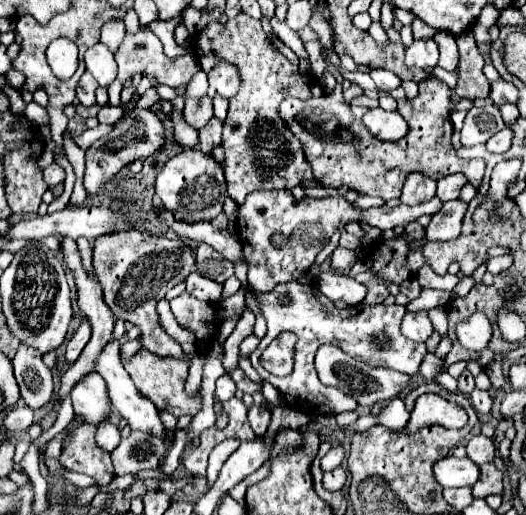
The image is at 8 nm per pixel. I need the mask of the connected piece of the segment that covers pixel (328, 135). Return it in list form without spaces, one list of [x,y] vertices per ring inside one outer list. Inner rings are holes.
[[[427,79],[419,83],[419,95],[415,99],[399,99],[401,115],[407,117],[409,135],[387,143],[373,137],[363,121],[357,121],[351,115],[349,105],[343,99],[341,87],[337,85],[335,91],[329,95],[313,97],[313,99],[295,99],[287,97],[281,103],[281,117],[301,139],[305,157],[313,169],[313,177],[325,187],[349,187],[359,191],[361,195],[381,197],[385,201],[401,196],[401,187],[405,177],[413,171],[419,171],[431,179],[441,179],[451,173],[463,173],[473,187],[479,187],[483,179],[485,165],[479,159],[461,159],[451,145],[451,121],[449,121],[449,99],[451,89],[439,79]],[[339,131],[353,133],[353,139],[345,143],[345,137]]]

